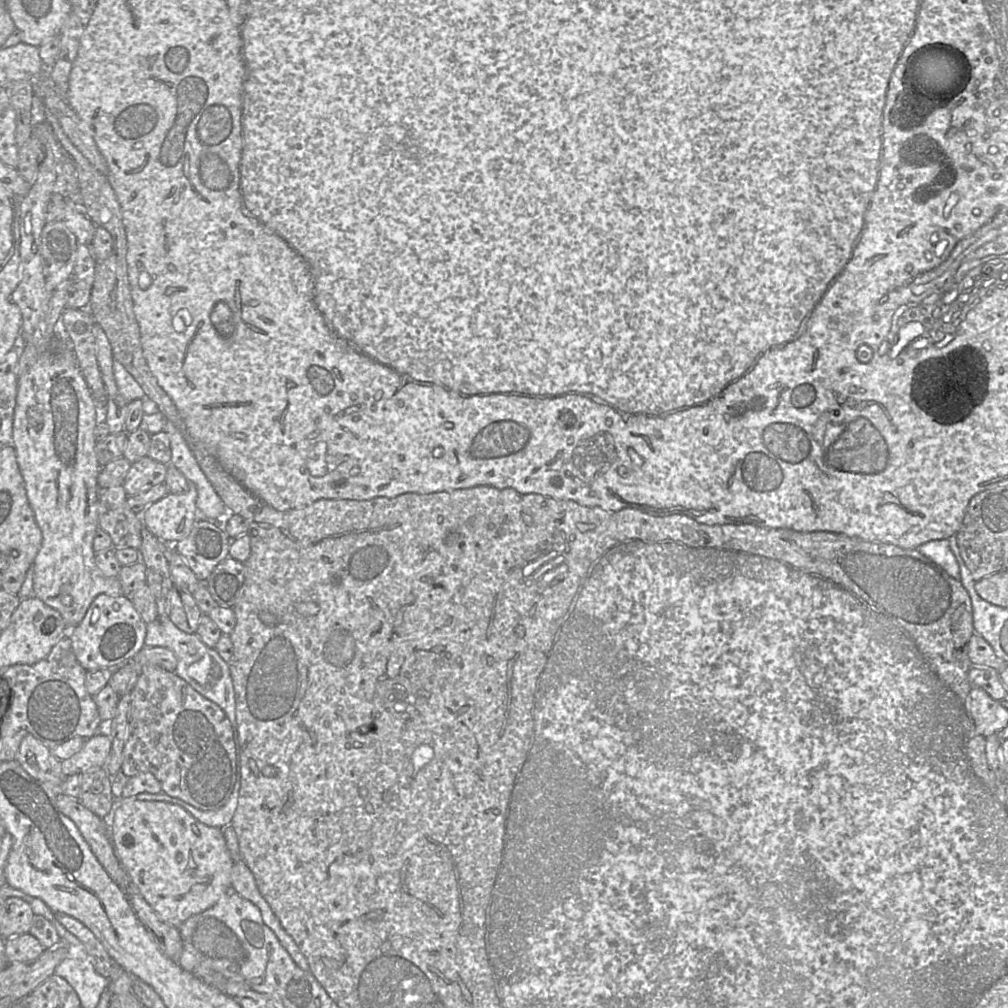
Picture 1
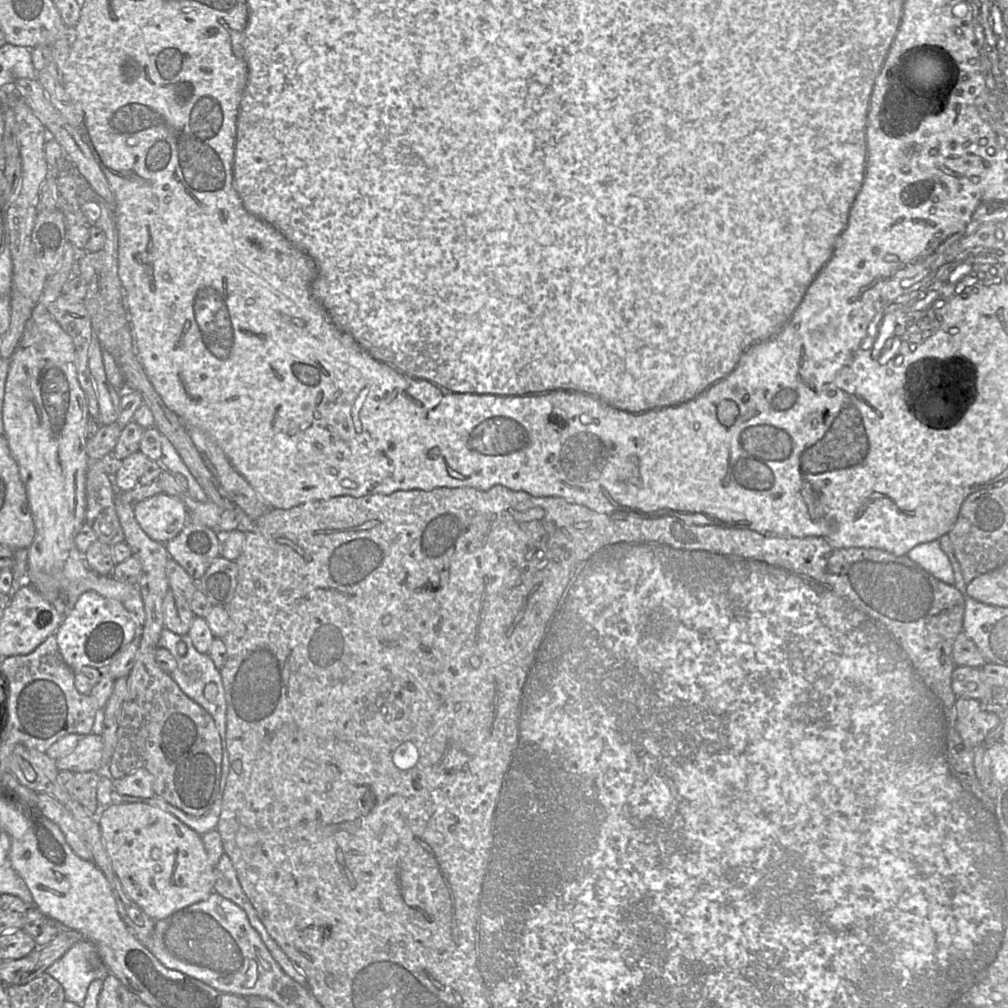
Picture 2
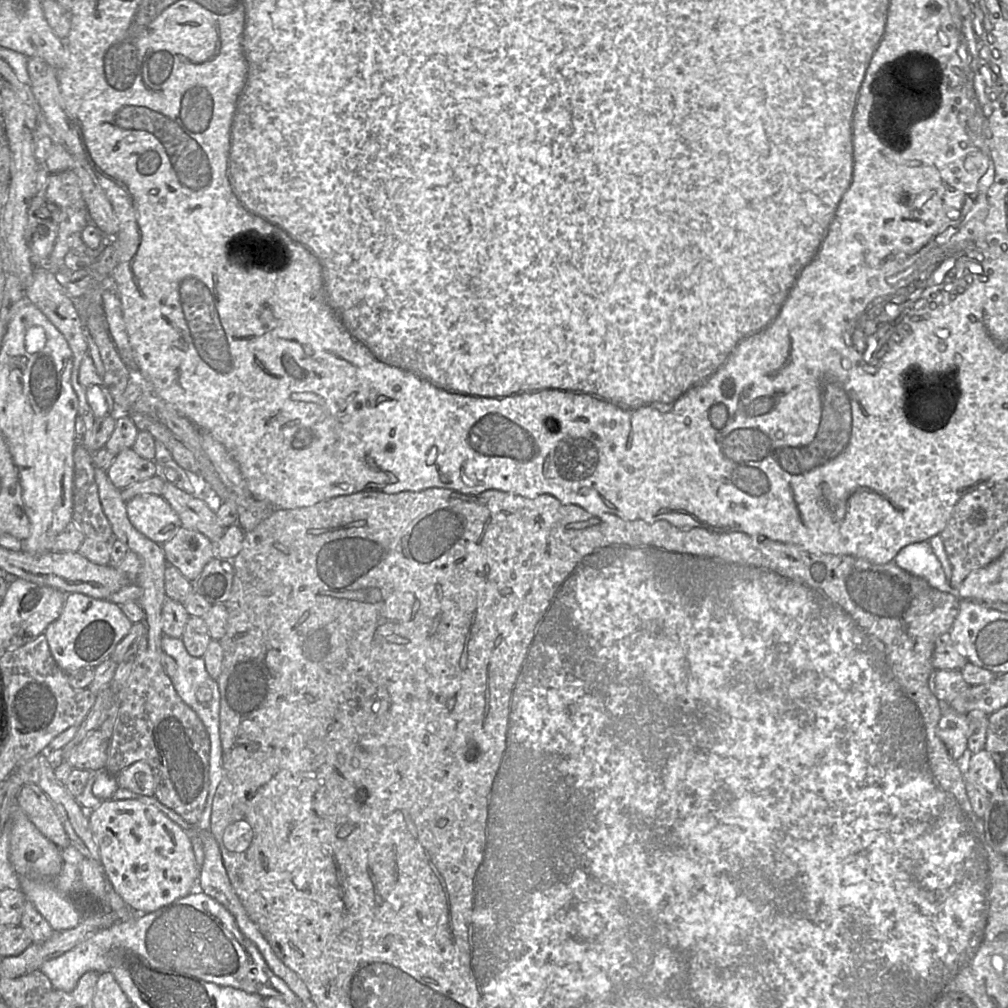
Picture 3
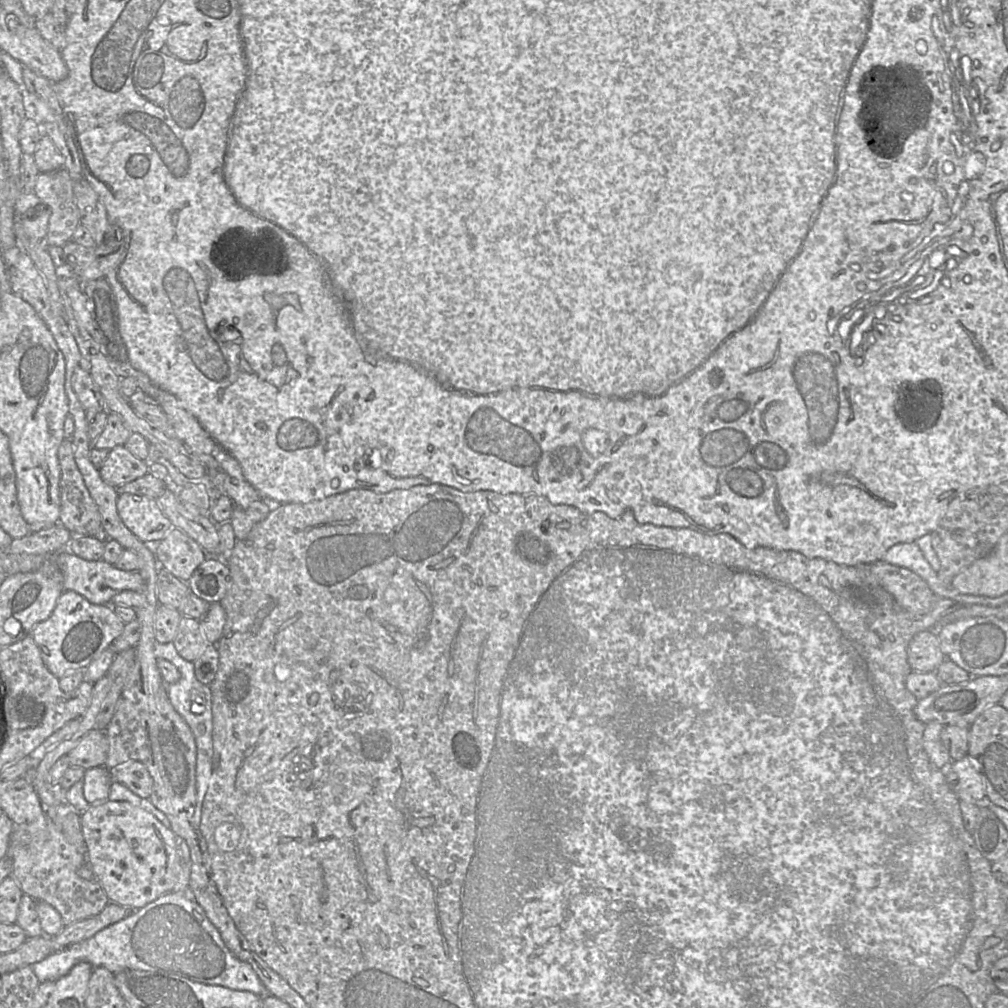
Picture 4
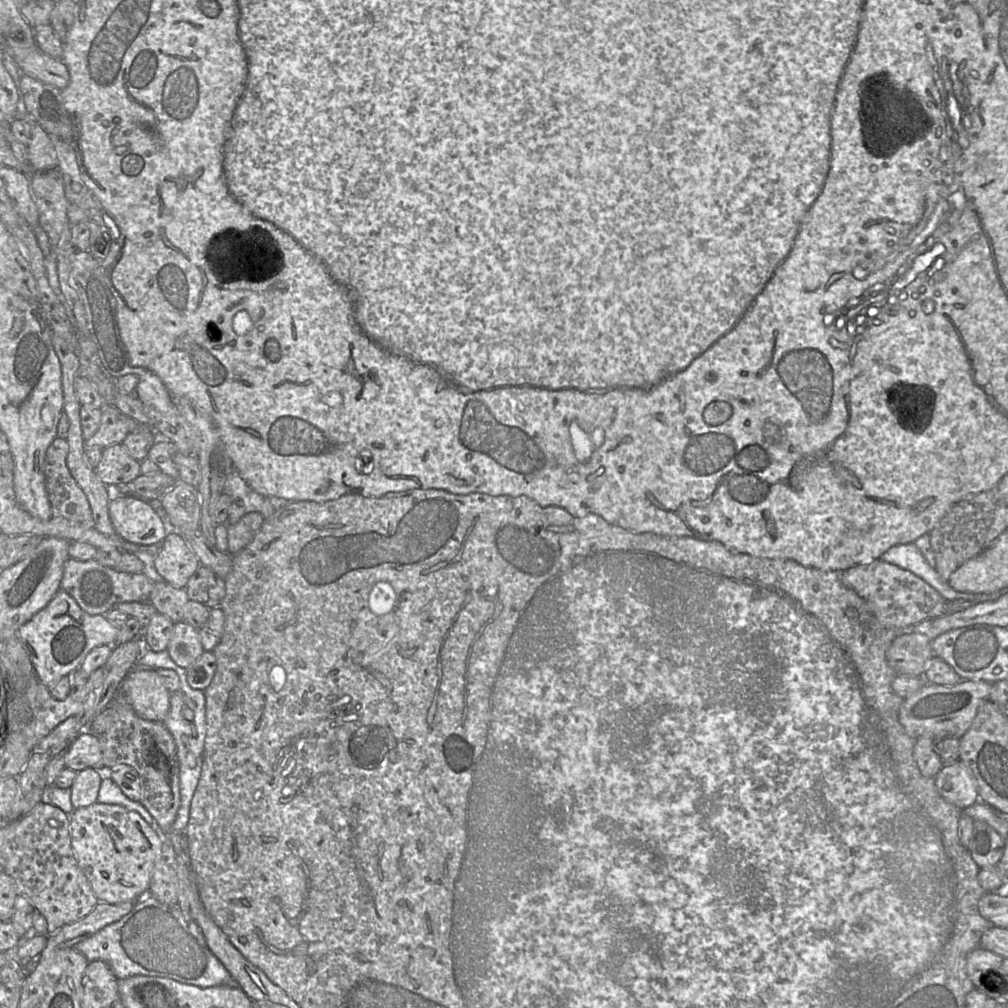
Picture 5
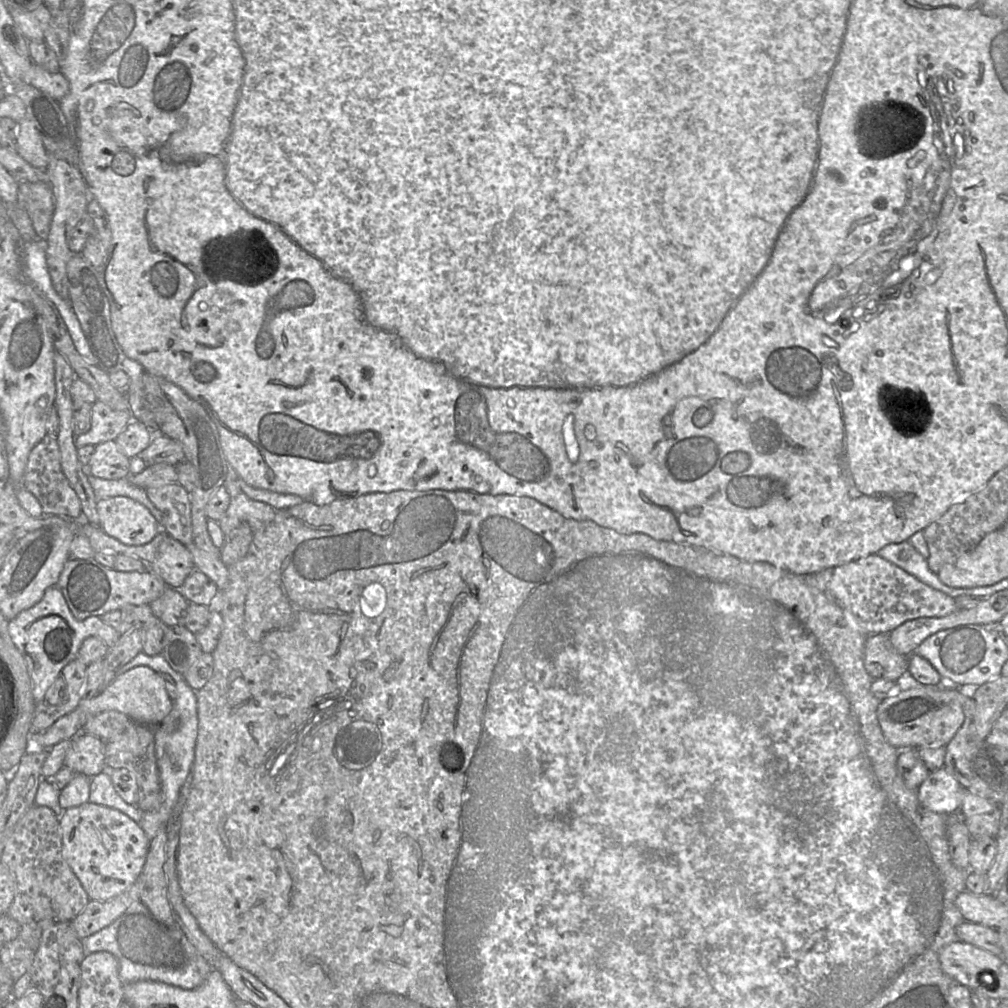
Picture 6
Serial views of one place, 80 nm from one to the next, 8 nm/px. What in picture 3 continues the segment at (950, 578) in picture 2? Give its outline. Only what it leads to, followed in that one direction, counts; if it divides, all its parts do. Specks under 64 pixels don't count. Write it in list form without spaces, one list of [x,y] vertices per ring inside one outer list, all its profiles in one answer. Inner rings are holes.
[[[928,541],[905,546],[893,561],[912,575],[925,579],[931,587],[955,595],[961,600],[958,590],[949,585],[942,565]]]

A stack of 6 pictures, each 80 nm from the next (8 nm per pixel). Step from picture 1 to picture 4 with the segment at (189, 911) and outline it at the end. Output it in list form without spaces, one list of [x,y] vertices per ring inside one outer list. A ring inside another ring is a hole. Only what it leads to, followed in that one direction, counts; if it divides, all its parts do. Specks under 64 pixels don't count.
[[[106,800],[80,814],[87,861],[110,902],[138,910],[163,894],[175,891],[179,874],[178,836],[154,815],[127,801]]]

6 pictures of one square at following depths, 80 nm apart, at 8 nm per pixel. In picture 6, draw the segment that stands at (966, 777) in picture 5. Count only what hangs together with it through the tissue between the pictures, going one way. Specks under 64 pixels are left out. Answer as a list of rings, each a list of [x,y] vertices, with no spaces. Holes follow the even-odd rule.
[[[945,768],[931,772],[916,788],[920,803],[938,813],[959,810],[965,788]]]

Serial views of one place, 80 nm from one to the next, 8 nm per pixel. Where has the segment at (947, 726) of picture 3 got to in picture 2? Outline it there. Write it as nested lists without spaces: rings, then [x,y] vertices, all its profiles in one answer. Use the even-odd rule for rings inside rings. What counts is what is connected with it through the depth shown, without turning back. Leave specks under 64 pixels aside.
[[[957,699],[955,728],[967,747],[981,746],[988,734],[1001,724],[1001,717],[983,708],[976,699]]]

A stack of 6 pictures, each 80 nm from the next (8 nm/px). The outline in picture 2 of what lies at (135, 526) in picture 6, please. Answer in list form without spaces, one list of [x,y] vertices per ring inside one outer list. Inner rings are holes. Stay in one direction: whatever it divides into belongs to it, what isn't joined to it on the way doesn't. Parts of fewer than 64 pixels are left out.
[[[165,493],[156,494],[133,506],[143,531],[153,540],[167,543],[188,523],[188,514],[181,499]]]

